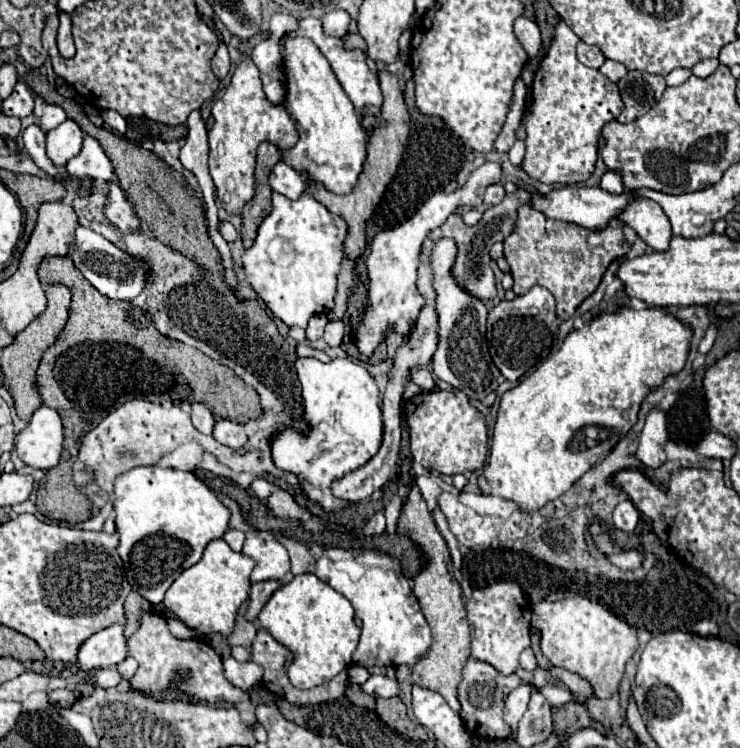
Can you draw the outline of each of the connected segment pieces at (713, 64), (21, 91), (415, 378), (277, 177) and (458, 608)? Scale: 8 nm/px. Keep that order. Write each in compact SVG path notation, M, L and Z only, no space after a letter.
M709 59L709 61L701 61L701 63L697 63L691 71L693 71L693 75L695 77L699 77L699 79L707 79L709 75L713 75L715 73L715 69L719 67L719 61L713 61L713 59Z
M17 81L13 93L3 101L3 111L15 117L31 115L33 107L35 107L35 95L23 81Z
M419 369L419 371L411 373L411 381L415 385L419 385L421 389L425 389L425 391L431 391L435 387L435 381L433 381L433 377L431 377L431 373L427 369Z
M279 161L273 167L273 171L269 175L269 183L271 183L273 191L277 191L277 193L281 193L281 195L285 195L293 201L299 199L307 191L303 177L291 165L287 165L285 161Z
M415 483L411 485L411 495L407 497L407 503L403 505L403 513L401 519L397 523L399 531L403 531L405 535L409 535L415 543L421 545L423 549L423 557L427 559L427 567L415 577L415 587L413 593L419 599L421 611L431 627L433 633L433 645L431 651L427 655L425 661L419 661L417 665L413 665L413 679L419 687L437 691L447 703L449 707L459 713L461 711L461 703L457 699L457 687L463 679L463 667L467 663L467 659L471 657L471 649L469 649L469 625L465 619L465 605L463 605L463 591L453 575L453 565L451 565L451 557L449 557L449 549L447 543L443 541L443 537L439 535L431 513L427 509L425 499L421 497L421 493L417 491Z

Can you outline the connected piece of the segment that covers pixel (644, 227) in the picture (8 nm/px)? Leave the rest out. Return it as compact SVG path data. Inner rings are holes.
M635 199L629 203L629 209L621 215L621 221L627 223L653 251L663 253L671 243L671 223L665 217L663 209L649 199Z

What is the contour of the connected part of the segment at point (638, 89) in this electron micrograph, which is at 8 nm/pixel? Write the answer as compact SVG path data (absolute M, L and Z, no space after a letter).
M629 71L617 85L625 103L625 111L617 119L619 123L629 123L651 111L667 89L665 77L645 71Z

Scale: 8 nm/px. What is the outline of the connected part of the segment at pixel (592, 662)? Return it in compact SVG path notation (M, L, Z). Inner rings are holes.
M569 593L561 601L541 601L533 607L533 621L541 631L541 651L557 667L573 671L591 681L595 697L609 699L619 691L625 677L625 665L639 649L635 629L611 613L605 605L585 595Z

